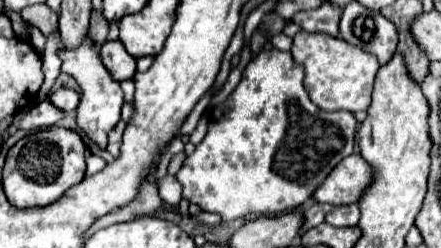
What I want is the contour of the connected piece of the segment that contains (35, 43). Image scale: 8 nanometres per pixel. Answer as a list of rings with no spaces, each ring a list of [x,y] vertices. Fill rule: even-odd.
[[[30,24],[29,27],[32,37],[30,42],[33,48],[35,48],[39,54],[42,54],[45,49],[46,38],[44,38],[43,34],[41,34],[40,30],[36,26]]]

